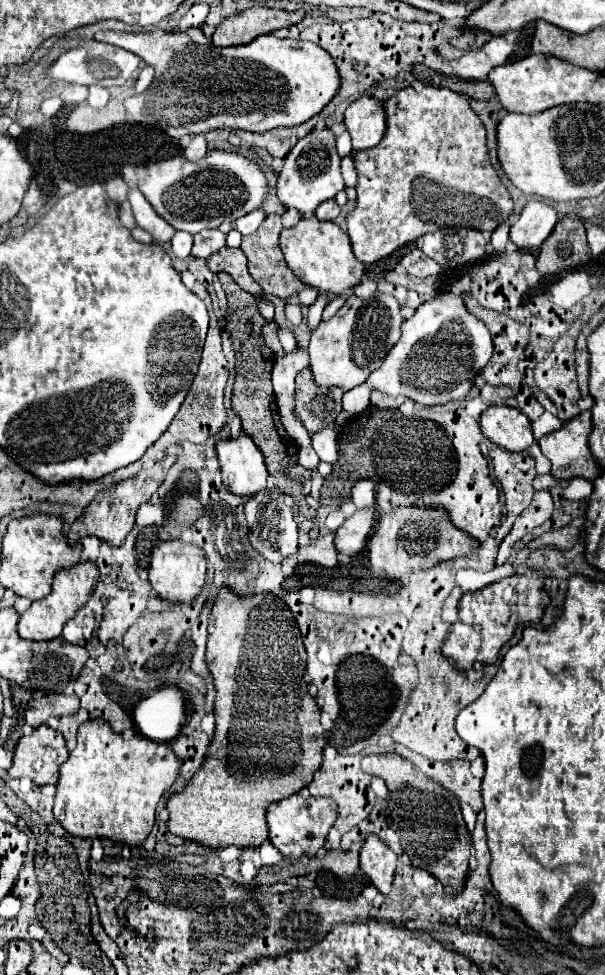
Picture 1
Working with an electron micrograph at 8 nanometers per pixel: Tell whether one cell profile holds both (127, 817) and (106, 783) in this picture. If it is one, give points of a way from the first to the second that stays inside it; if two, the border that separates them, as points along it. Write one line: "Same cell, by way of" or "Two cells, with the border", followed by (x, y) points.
Same cell, by way of (131, 813)

